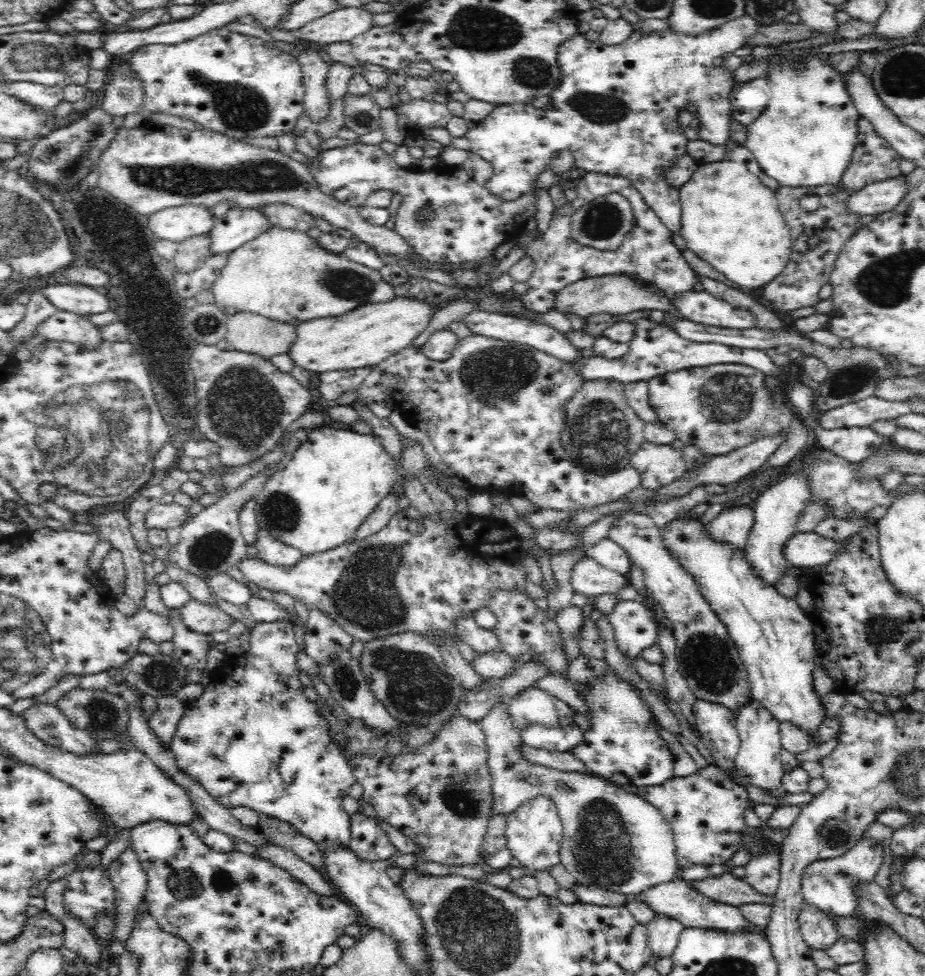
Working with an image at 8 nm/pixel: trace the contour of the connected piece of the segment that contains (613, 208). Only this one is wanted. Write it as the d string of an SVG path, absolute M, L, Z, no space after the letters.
M612 192L596 200L586 202L571 218L571 236L579 244L591 246L600 252L614 251L634 229L635 216L630 202L620 194Z

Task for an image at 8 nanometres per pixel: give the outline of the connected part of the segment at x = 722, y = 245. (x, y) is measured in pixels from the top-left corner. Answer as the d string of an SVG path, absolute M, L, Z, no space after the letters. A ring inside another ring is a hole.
M726 159L710 164L701 163L699 170L679 190L680 235L688 249L722 272L728 280L744 289L759 292L783 271L792 252L790 228L786 228L784 218L778 212L778 202L774 196L775 192L764 186L744 164Z

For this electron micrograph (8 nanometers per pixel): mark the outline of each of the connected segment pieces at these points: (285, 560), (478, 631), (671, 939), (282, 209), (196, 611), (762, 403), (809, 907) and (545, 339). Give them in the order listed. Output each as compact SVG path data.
M259 528L254 546L258 549L257 557L270 566L294 566L303 554L297 549L276 540L269 532Z
M468 614L464 618L458 618L454 627L456 627L456 634L459 639L470 646L476 655L492 653L499 651L501 648L496 633L492 629L480 627L472 614Z
M658 914L646 928L647 944L653 955L656 958L668 958L672 956L685 926L678 920Z
M266 204L264 207L256 210L262 212L264 217L266 217L273 226L282 229L306 233L316 226L312 215L288 204Z
M195 599L186 601L177 611L188 630L206 636L211 636L212 632L218 630L228 630L234 620L218 605L202 604Z
M710 364L706 367L686 368L682 370L676 370L667 372L662 376L654 376L647 381L648 392L649 392L649 403L656 413L659 422L663 423L668 430L672 430L676 439L684 443L685 446L695 446L702 450L708 456L720 456L726 455L733 450L746 447L749 444L760 440L760 438L770 438L770 436L776 436L778 432L784 432L790 427L792 422L792 406L789 406L787 402L780 402L769 394L769 389L765 387L765 374L762 371L756 370L755 368L746 366L745 364Z
M810 903L801 908L798 923L802 938L811 949L825 950L838 940L837 917Z
M474 310L470 312L464 319L466 326L470 328L472 334L480 336L487 336L488 338L500 339L505 341L519 342L520 344L527 344L539 351L551 354L558 358L558 360L570 363L580 362L583 356L576 347L573 347L570 342L566 340L564 333L550 327L544 322L536 323L532 319L524 319L522 317L500 315L498 313L490 313L484 310Z

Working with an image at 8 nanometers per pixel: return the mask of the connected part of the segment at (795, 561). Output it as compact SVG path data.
M797 531L784 544L784 557L793 567L812 568L828 564L842 552L841 540L824 538L814 531Z

